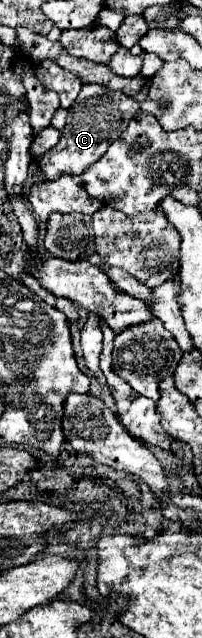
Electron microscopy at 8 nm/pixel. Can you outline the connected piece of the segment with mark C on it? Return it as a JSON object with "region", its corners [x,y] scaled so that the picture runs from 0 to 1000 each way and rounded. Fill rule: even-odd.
{"region":[[[416,133],[376,161],[337,171],[337,190],[307,202],[307,218],[228,243],[198,246],[188,262],[228,281],[287,281],[297,274],[396,274],[426,262],[475,255],[525,234],[545,218],[584,218],[634,199],[644,187],[693,174],[693,161],[614,149],[604,143],[554,143],[505,133]]]}

